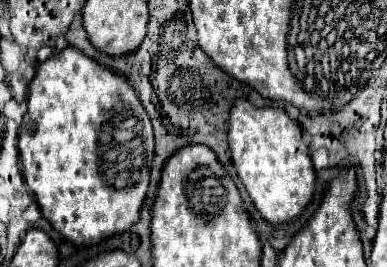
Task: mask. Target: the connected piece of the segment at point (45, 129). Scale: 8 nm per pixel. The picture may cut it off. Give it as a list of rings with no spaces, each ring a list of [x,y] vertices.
[[[66,47],[66,49],[62,49],[62,51],[54,53],[50,59],[46,59],[44,63],[40,63],[40,65],[38,65],[38,69],[36,69],[36,77],[34,77],[34,81],[30,83],[30,95],[28,95],[28,113],[24,115],[24,121],[22,121],[22,127],[20,127],[18,149],[20,149],[22,173],[24,173],[24,181],[26,181],[26,185],[28,185],[28,187],[34,191],[34,197],[36,197],[36,201],[38,201],[40,209],[42,209],[42,215],[44,215],[44,217],[46,217],[46,219],[52,223],[52,227],[54,227],[56,231],[60,231],[60,235],[67,242],[76,246],[97,244],[100,243],[102,239],[106,239],[106,237],[112,237],[112,235],[118,235],[118,233],[124,233],[124,231],[128,231],[128,229],[130,229],[130,227],[132,227],[132,225],[134,225],[134,223],[140,219],[140,207],[142,207],[142,203],[144,203],[144,199],[146,199],[146,191],[148,191],[148,183],[150,183],[150,169],[152,169],[152,159],[154,159],[154,131],[152,131],[150,117],[146,115],[146,111],[144,111],[144,107],[142,107],[142,103],[140,103],[140,99],[138,99],[136,91],[134,91],[134,87],[128,83],[128,79],[126,79],[126,77],[122,77],[122,75],[118,75],[118,73],[114,73],[114,71],[110,71],[110,69],[106,69],[106,67],[98,65],[96,61],[88,59],[86,55],[82,55],[78,49],[74,49],[74,47]]]

